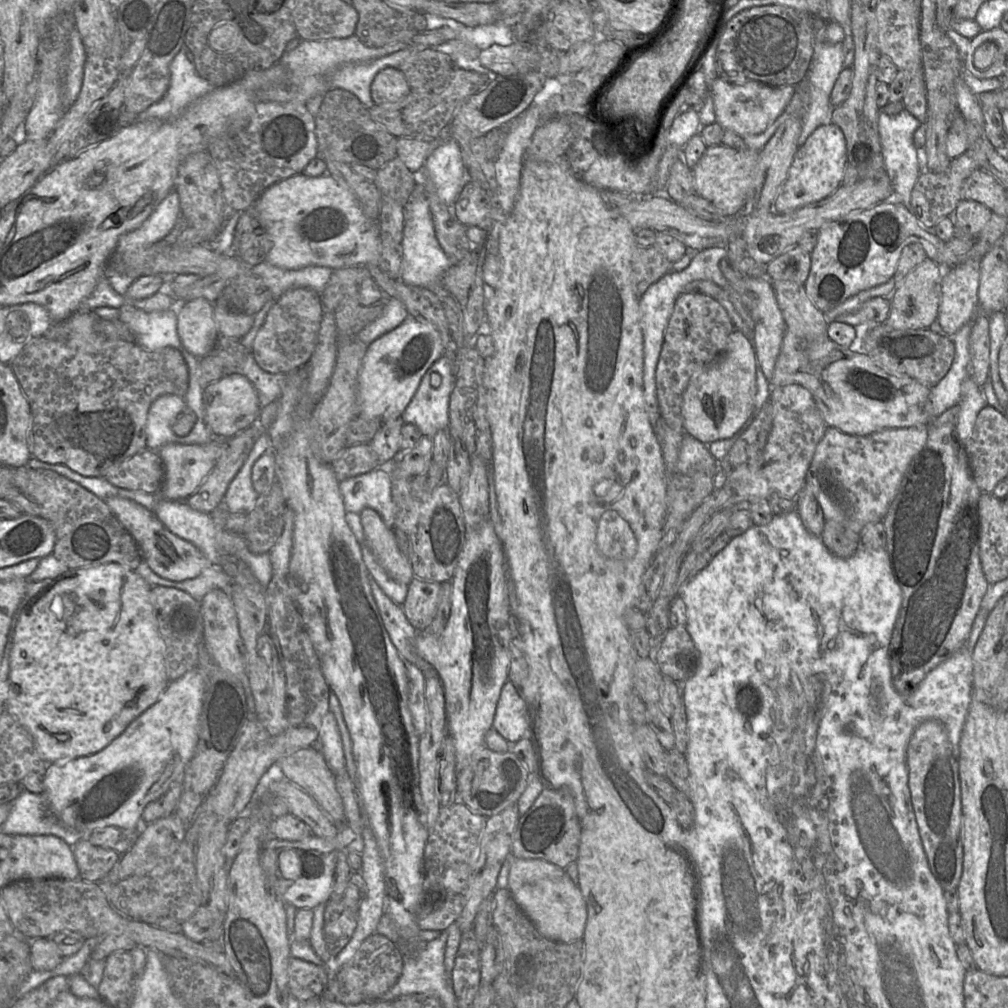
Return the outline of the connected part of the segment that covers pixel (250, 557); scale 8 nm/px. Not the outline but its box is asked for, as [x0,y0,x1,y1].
[156,500,273,587]

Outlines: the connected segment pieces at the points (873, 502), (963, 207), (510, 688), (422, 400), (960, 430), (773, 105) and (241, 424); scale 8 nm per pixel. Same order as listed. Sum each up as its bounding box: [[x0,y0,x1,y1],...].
[[803,425,929,533],[952,199,992,236],[492,680,531,749],[401,356,454,438],[956,375,988,445],[713,78,795,137],[203,375,261,439]]

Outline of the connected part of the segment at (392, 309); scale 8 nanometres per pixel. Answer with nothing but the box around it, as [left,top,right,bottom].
[357,298,407,344]

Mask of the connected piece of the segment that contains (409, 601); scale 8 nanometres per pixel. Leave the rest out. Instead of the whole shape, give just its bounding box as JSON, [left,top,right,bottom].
[403,578,441,632]

